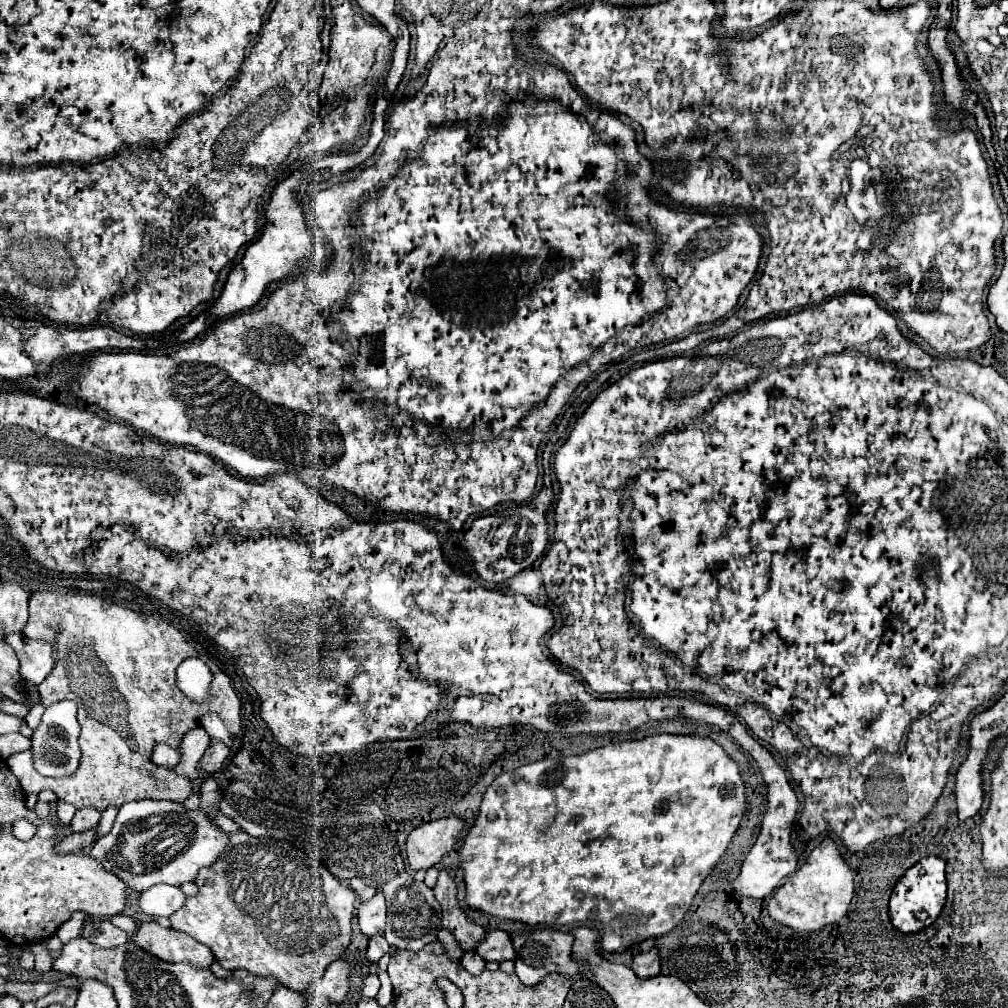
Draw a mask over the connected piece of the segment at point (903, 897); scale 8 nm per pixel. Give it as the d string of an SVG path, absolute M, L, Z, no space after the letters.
M925 857L915 863L895 885L889 901L891 923L903 933L917 933L929 927L941 913L947 899L947 879L945 879L945 861L939 857Z

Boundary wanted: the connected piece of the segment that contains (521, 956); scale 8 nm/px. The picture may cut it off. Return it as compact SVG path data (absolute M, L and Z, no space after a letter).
M535 929L529 933L513 933L513 947L517 953L515 973L525 985L537 985L547 973L561 973L561 975L583 975L587 971L587 963L579 963L573 959L573 935L561 933L555 929Z

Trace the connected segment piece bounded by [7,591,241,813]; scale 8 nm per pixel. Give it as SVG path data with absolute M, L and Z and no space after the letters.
M39 591L33 593L29 599L29 621L23 629L23 635L29 639L49 639L53 643L55 653L55 667L49 673L49 677L39 685L41 691L41 703L47 708L55 701L71 699L77 703L81 711L81 761L73 775L69 777L43 777L37 773L31 761L29 751L15 753L7 759L9 769L19 779L23 791L39 793L43 789L57 791L57 797L81 807L93 807L97 811L105 811L107 807L121 807L129 801L139 799L169 799L183 803L191 795L191 781L185 775L177 775L171 767L161 767L151 761L153 747L157 743L171 745L179 749L181 739L187 731L195 729L199 725L199 719L205 713L215 713L223 719L229 733L239 731L239 711L241 701L231 687L229 677L215 665L213 659L207 655L201 655L205 663L209 663L213 673L213 683L209 687L211 697L205 703L195 703L193 699L185 697L183 691L177 687L177 665L189 657L199 657L199 653L191 647L191 643L185 641L185 637L167 621L155 619L155 617L143 617L131 609L125 609L117 603L111 603L107 599L101 599L97 595L75 595L75 593L55 593L55 591Z

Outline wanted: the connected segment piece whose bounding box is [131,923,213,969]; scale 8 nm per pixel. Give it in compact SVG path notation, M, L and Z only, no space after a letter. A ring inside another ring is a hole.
M143 923L131 941L143 951L149 951L155 959L171 963L191 963L197 969L209 969L213 963L213 953L207 945L201 945L187 933L175 929L163 929L159 923Z

